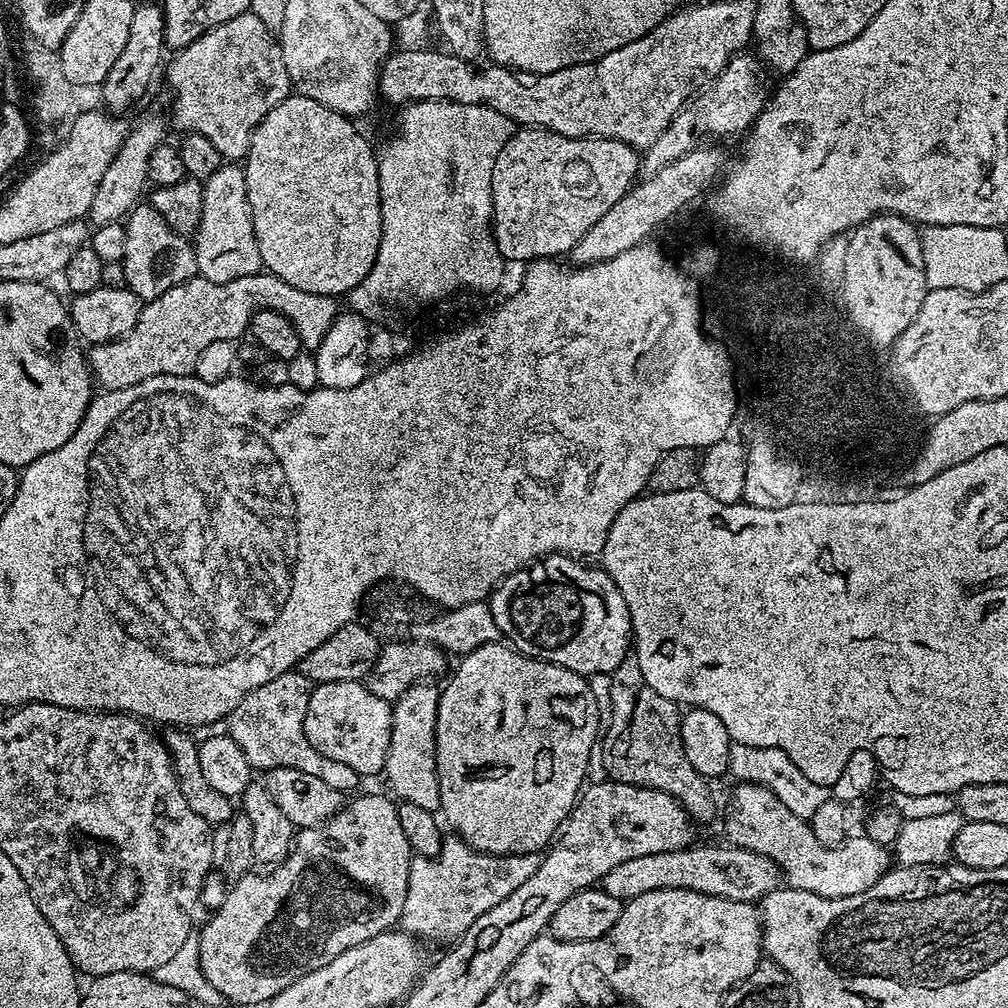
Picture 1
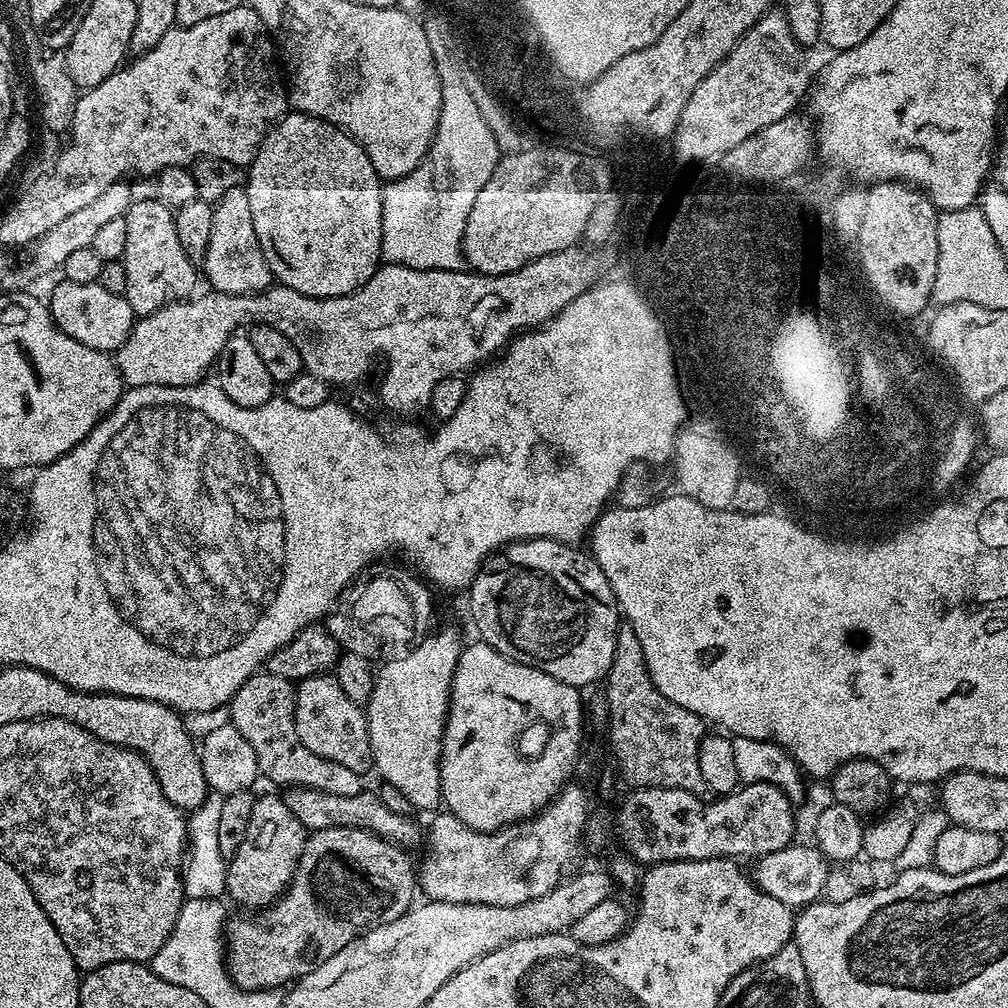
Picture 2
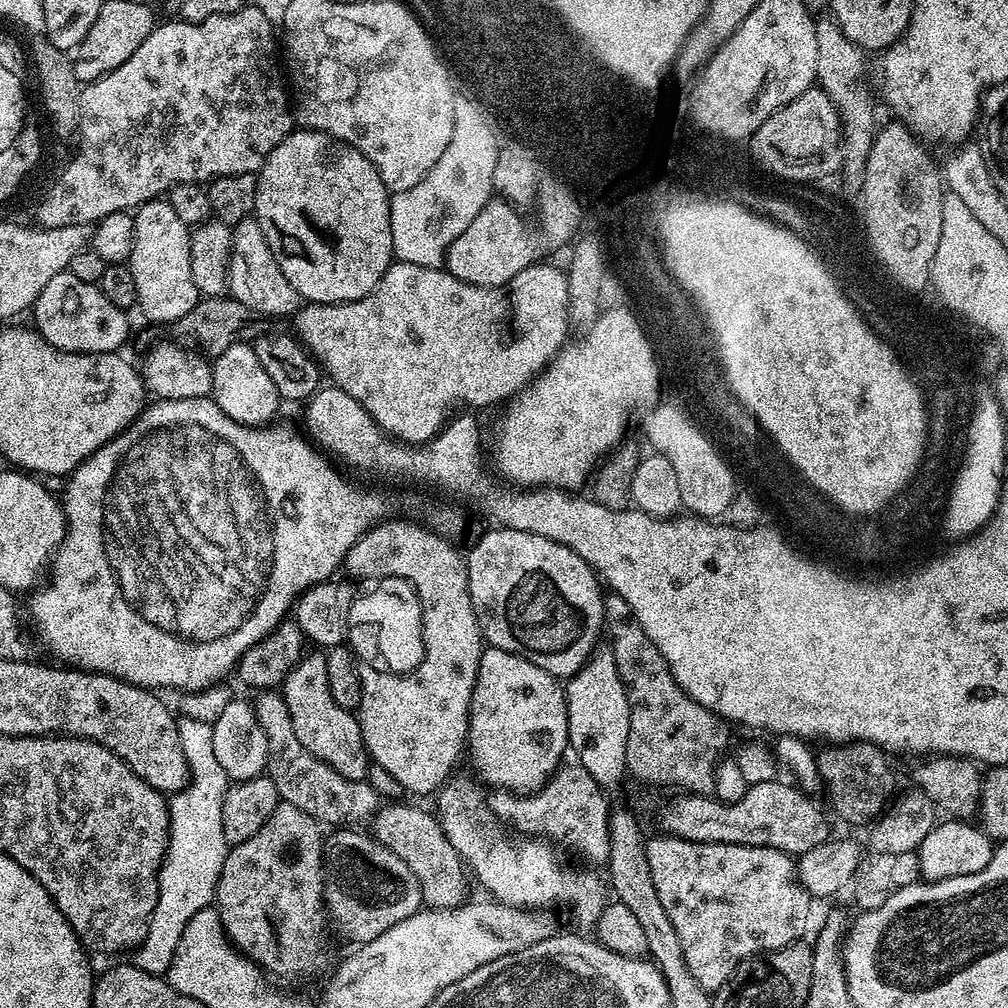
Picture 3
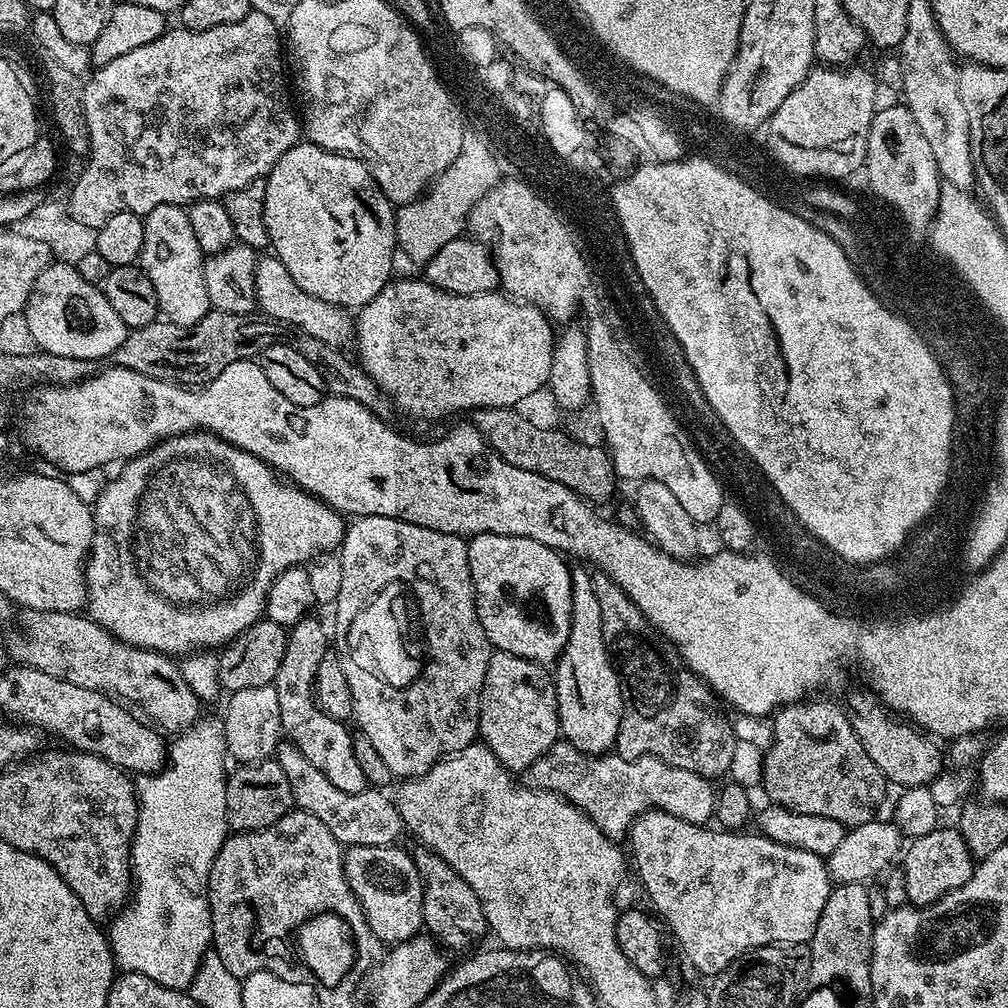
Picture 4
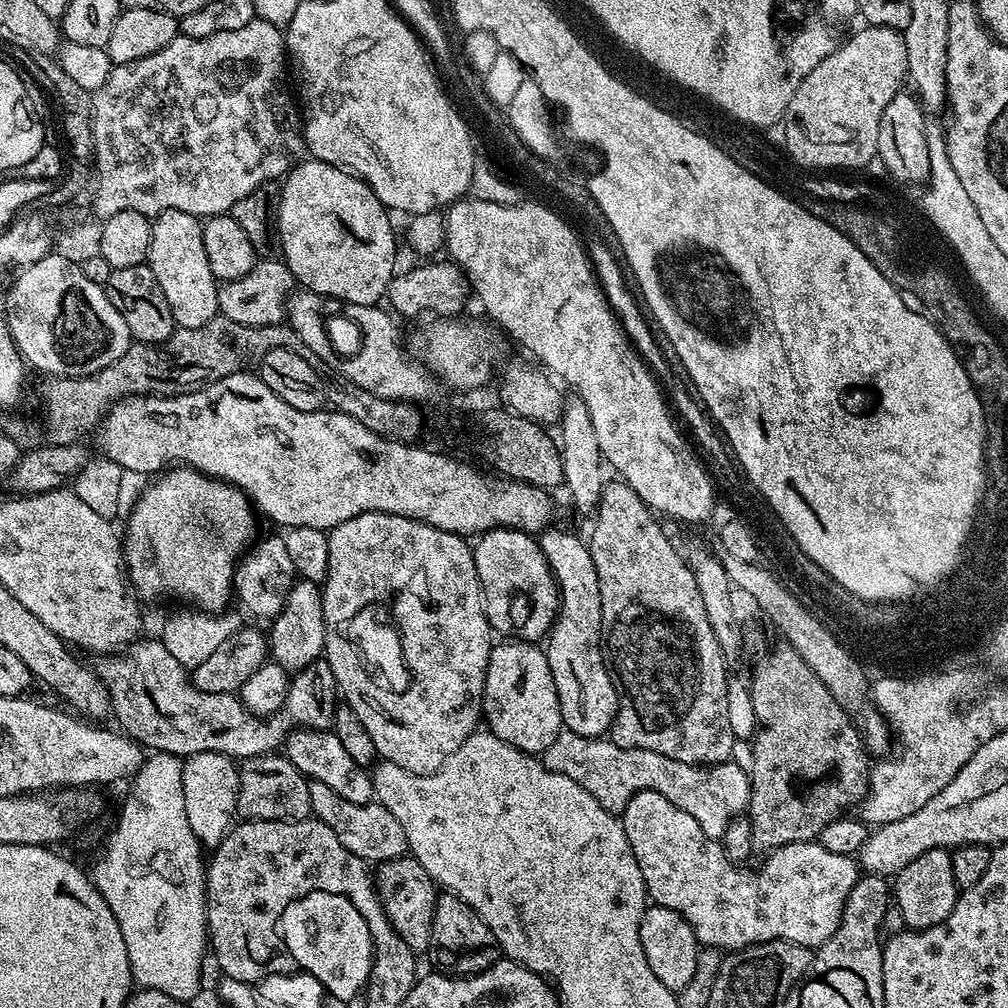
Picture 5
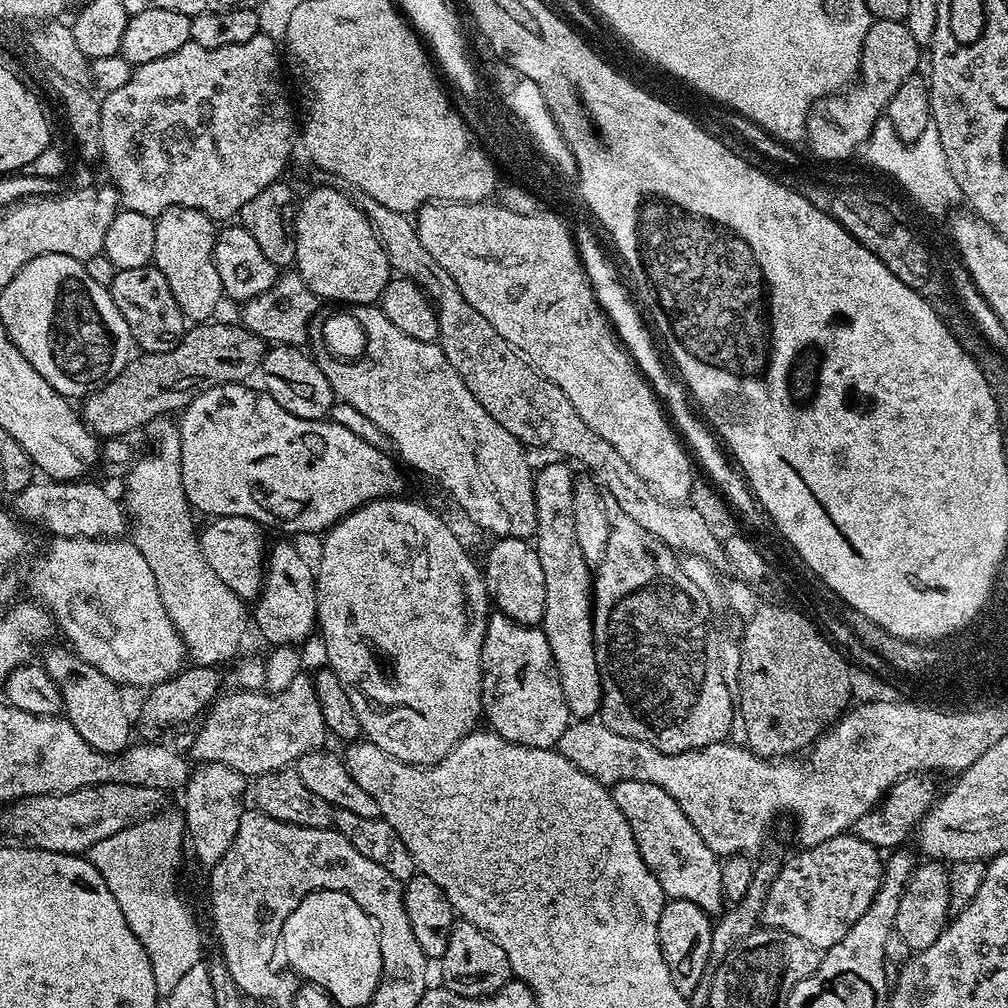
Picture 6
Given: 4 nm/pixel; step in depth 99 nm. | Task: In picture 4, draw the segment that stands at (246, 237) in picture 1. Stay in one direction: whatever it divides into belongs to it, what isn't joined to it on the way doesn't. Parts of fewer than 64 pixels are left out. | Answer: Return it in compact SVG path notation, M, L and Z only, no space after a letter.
M264 255L257 259L256 277L254 278L259 311L273 320L280 320L290 326L298 326L298 330L306 330L306 334L319 338L321 342L343 349L344 343L347 340L349 343L350 340L349 309L339 308L338 305L330 302L322 302L322 298L314 298L314 294L306 294L306 290L302 290L302 286L298 286L298 282L294 282L294 278L290 278L290 270L286 270L286 266L282 266L282 262L276 255Z

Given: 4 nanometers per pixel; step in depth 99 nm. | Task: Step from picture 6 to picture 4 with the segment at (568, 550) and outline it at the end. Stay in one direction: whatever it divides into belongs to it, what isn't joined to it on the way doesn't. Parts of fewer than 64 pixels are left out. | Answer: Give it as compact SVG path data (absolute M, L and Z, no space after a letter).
M584 566L572 568L570 638L559 660L555 661L555 668L554 683L561 737L588 756L611 753L615 749L618 726L622 722L624 689L620 687L620 676L616 673L602 638L602 606L598 606L598 597L594 595L592 572Z

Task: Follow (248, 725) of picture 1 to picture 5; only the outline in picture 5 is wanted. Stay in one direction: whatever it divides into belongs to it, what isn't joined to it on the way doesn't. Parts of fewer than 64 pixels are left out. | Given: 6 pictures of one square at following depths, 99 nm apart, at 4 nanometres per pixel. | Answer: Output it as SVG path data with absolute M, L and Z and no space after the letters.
M311 781L309 786L311 815L322 821L346 846L350 854L354 854L358 859L365 862L383 862L385 860L397 860L400 856L408 852L408 843L406 842L406 833L402 831L402 825L395 820L394 814L386 810L380 804L375 802L371 804L355 804L346 802L330 786L322 786L322 782Z

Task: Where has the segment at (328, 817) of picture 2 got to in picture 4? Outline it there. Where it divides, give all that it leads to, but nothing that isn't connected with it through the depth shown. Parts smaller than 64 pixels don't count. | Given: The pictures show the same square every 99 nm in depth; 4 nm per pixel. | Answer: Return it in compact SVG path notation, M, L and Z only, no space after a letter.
M420 850L420 853L415 853L414 859L420 880L424 883L422 914L427 935L445 949L468 948L475 940L482 939L484 932L486 936L488 923L482 914L478 894L470 890L470 882L466 882L466 878L462 878L462 874L458 874L436 852Z

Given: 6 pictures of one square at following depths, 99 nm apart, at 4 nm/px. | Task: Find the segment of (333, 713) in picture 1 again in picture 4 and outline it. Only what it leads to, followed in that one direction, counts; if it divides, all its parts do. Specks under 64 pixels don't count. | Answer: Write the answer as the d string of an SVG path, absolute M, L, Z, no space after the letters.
M308 614L287 629L286 654L282 654L274 681L278 690L280 727L283 735L306 758L306 762L322 770L322 774L326 774L326 778L330 778L338 790L346 790L346 794L358 794L369 785L358 766L358 758L354 758L353 733L348 732L349 725L345 721L330 718L330 714L322 711L316 702L318 666L322 666L322 658L330 651L330 644L323 622L315 620L313 616Z

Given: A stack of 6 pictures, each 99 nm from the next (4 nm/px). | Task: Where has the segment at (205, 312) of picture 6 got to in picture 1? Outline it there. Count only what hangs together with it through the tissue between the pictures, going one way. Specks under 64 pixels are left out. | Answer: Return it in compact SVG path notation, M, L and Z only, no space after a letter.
M137 203L123 221L123 226L126 230L126 246L122 263L126 270L126 286L141 302L158 298L170 286L197 275L195 247L166 226L166 218L162 218L162 214L158 214L151 203Z

